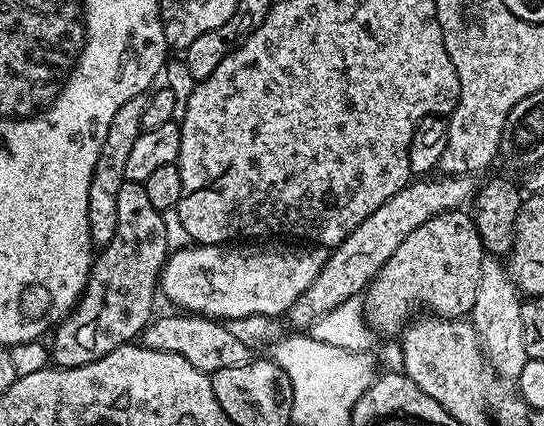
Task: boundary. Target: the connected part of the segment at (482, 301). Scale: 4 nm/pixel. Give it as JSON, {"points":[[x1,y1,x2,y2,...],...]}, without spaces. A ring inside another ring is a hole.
{"points":[[480,280,477,299,474,301,469,321,479,335,480,350,486,356,492,370,505,381,506,379,518,380,528,359,522,340,521,307,520,292,510,280]]}

